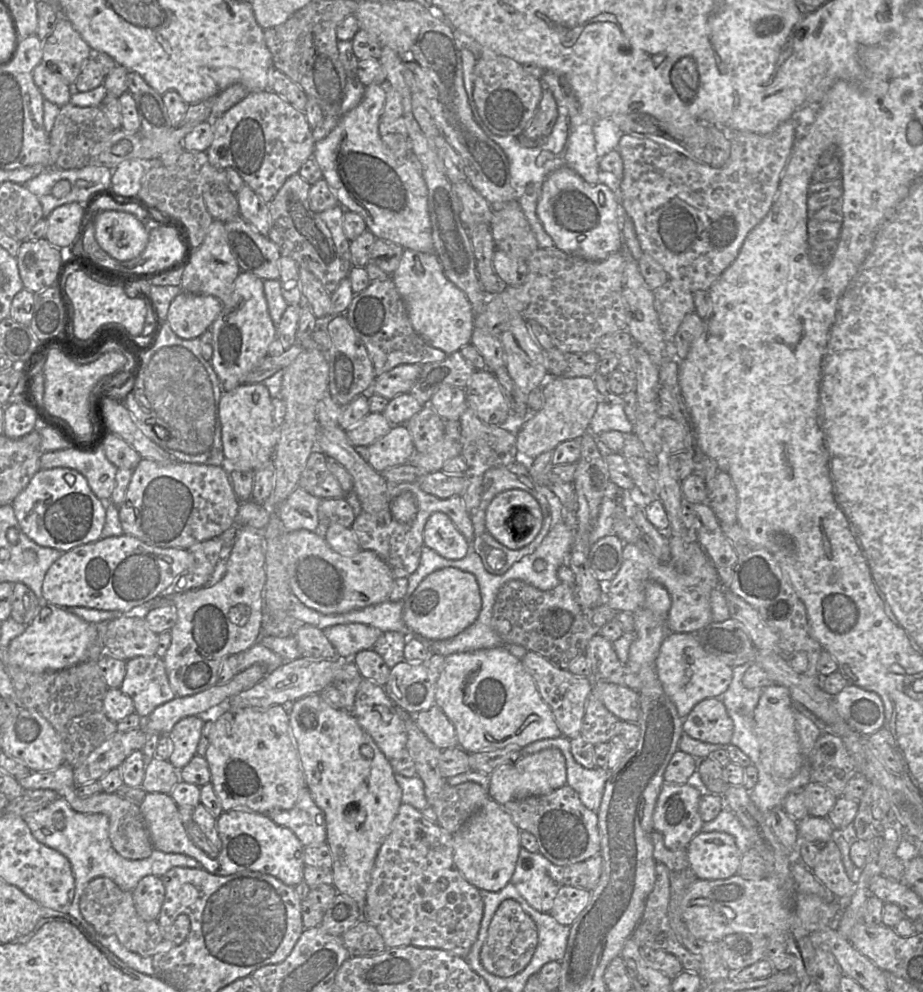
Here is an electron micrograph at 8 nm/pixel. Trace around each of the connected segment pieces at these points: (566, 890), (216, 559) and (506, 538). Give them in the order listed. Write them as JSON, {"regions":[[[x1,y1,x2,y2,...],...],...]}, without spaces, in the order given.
{"regions":[[[563,885,549,913,558,923,569,926,586,907,589,897,589,890]],[[233,525,218,537,197,543,187,549,194,557,194,564,181,576,185,577,185,586,183,590,175,590,174,593,183,593,190,590,196,590,206,586,212,586,218,583,226,569,226,561,230,554,234,538,237,535,237,527]],[[506,490,496,495,485,510,485,527,490,535,509,549,529,545,539,534,544,521,541,505,528,491]]]}

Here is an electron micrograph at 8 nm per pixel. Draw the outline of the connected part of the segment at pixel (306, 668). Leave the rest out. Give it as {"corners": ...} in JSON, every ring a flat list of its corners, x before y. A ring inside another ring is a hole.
{"corners":[[339,655,334,659,299,657,285,662,271,672,267,672,253,687,229,697,218,706,204,714,200,714,198,717,207,722,211,717,213,717,212,721,214,721,218,716,228,711,237,711,255,706,288,705,305,696,319,694,328,685,334,685,341,692,344,702,343,710,351,713,358,688,363,680,364,678,351,658]]}

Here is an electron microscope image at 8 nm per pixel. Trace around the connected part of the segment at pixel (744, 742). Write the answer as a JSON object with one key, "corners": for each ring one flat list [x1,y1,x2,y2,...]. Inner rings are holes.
{"corners":[[752,662,733,667,732,681,720,696,727,713,733,721,734,730,730,745,743,747,753,754,753,719,755,709,763,688,747,688,742,682,743,674]]}

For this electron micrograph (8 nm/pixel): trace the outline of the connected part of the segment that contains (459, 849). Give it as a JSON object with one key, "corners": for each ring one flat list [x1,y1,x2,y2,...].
{"corners":[[489,799,453,834,454,863,463,877,479,890,498,891,508,885,522,849,521,830,503,806]]}

